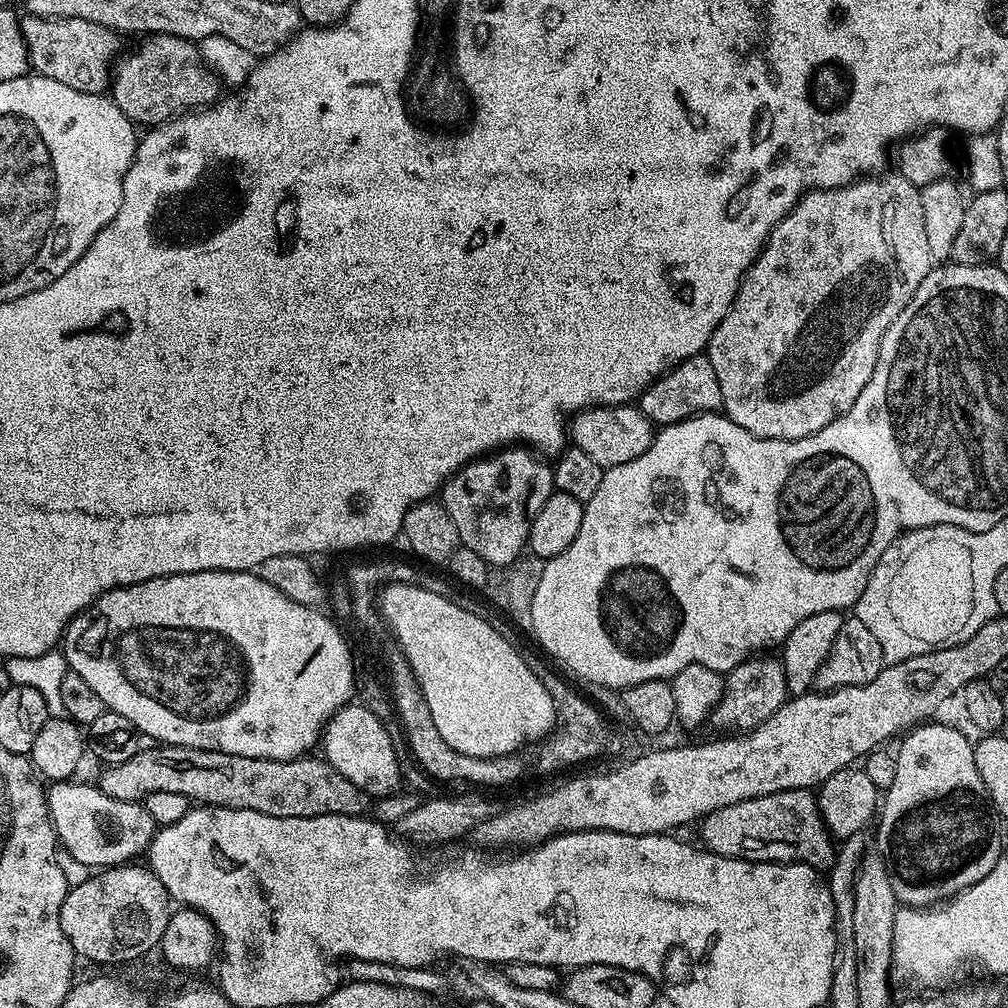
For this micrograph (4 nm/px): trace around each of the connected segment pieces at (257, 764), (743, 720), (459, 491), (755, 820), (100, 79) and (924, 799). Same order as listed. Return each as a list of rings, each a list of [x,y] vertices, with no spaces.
[[[146,746],[134,754],[134,758],[126,758],[126,762],[105,767],[103,771],[98,787],[110,798],[119,800],[142,802],[158,790],[170,790],[173,794],[187,796],[189,801],[200,806],[254,810],[258,814],[270,814],[278,818],[314,818],[330,814],[364,816],[370,808],[368,793],[356,788],[350,778],[338,774],[333,764],[316,754],[305,754],[295,760],[263,760],[201,748]]]
[[[760,654],[755,658],[744,660],[727,673],[724,682],[724,692],[712,711],[710,724],[721,728],[724,734],[743,734],[751,732],[766,718],[777,712],[780,707],[790,698],[784,665],[772,654]]]
[[[509,446],[497,450],[481,459],[473,460],[464,468],[459,468],[442,489],[442,503],[445,510],[454,518],[454,526],[458,526],[460,543],[465,548],[474,550],[489,566],[512,564],[525,551],[528,542],[528,526],[533,514],[542,510],[546,498],[554,491],[552,483],[553,465],[541,458],[535,451],[524,446]]]
[[[802,788],[775,792],[719,808],[703,817],[698,827],[699,843],[719,856],[758,860],[761,864],[808,864],[817,870],[831,869],[836,863],[838,848],[824,819],[820,817],[816,796]]]
[[[31,14],[21,19],[20,28],[24,32],[31,67],[40,76],[54,78],[62,82],[62,86],[83,92],[103,93],[109,87],[113,61],[121,51],[121,37],[112,29],[98,22],[86,22],[86,18],[42,18]]]
[[[925,722],[911,729],[903,737],[905,740],[901,742],[900,749],[895,749],[897,774],[894,775],[894,782],[891,783],[890,788],[883,793],[882,807],[878,812],[878,823],[875,825],[875,828],[877,827],[876,844],[874,844],[875,851],[879,852],[884,860],[886,874],[890,876],[890,886],[894,886],[894,894],[897,901],[909,908],[927,908],[933,904],[939,904],[952,899],[953,896],[957,896],[962,890],[974,886],[974,882],[986,878],[986,874],[990,874],[990,870],[994,870],[994,866],[1002,858],[999,824],[1001,821],[998,819],[998,813],[993,808],[991,800],[988,799],[988,791],[982,782],[982,774],[978,774],[978,766],[974,766],[973,741],[971,739],[968,741],[958,729],[951,728],[948,724],[932,723],[936,722]]]

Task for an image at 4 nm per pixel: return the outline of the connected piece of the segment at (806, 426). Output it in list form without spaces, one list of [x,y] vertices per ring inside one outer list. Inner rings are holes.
[[[884,175],[861,178],[842,188],[822,187],[805,193],[799,203],[774,226],[756,261],[745,272],[744,279],[740,282],[740,289],[732,299],[730,310],[722,318],[712,337],[708,339],[706,349],[710,366],[714,366],[714,374],[718,374],[718,386],[722,386],[723,415],[738,426],[742,426],[742,430],[763,440],[797,440],[820,432],[826,426],[830,426],[830,422],[834,422],[848,412],[850,406],[854,406],[858,394],[862,394],[866,382],[870,382],[874,374],[886,330],[914,298],[924,279],[932,273],[934,261],[930,254],[930,246],[926,243],[926,218],[922,216],[920,189],[915,188],[902,175]]]

